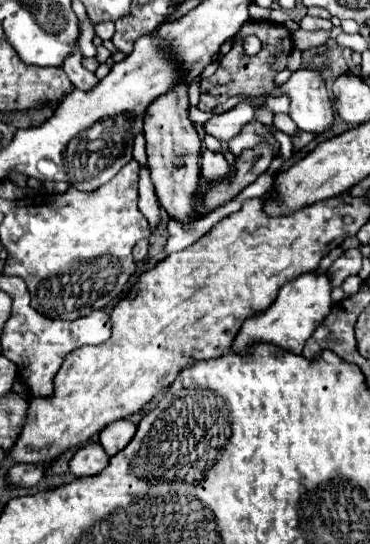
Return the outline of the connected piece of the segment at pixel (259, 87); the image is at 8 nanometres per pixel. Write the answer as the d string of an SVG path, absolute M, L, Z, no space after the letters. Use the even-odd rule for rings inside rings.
M245 21L241 31L233 37L231 51L221 57L219 69L207 77L201 79L201 99L199 99L199 109L201 111L213 111L217 105L225 103L229 97L235 95L249 95L249 97L261 97L277 89L275 85L275 75L287 67L287 57L293 51L293 41L291 41L291 31L285 25L275 25L271 21ZM247 35L257 35L261 41L261 51L253 57L247 57L243 53L243 39Z

